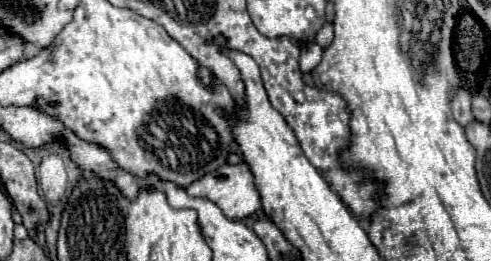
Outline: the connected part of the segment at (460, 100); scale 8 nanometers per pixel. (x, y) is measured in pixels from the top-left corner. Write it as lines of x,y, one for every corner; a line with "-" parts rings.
460,88
452,100
452,112
454,112
454,118
460,126
468,126
470,122
474,122
474,116
472,116
472,108
470,108
470,92

